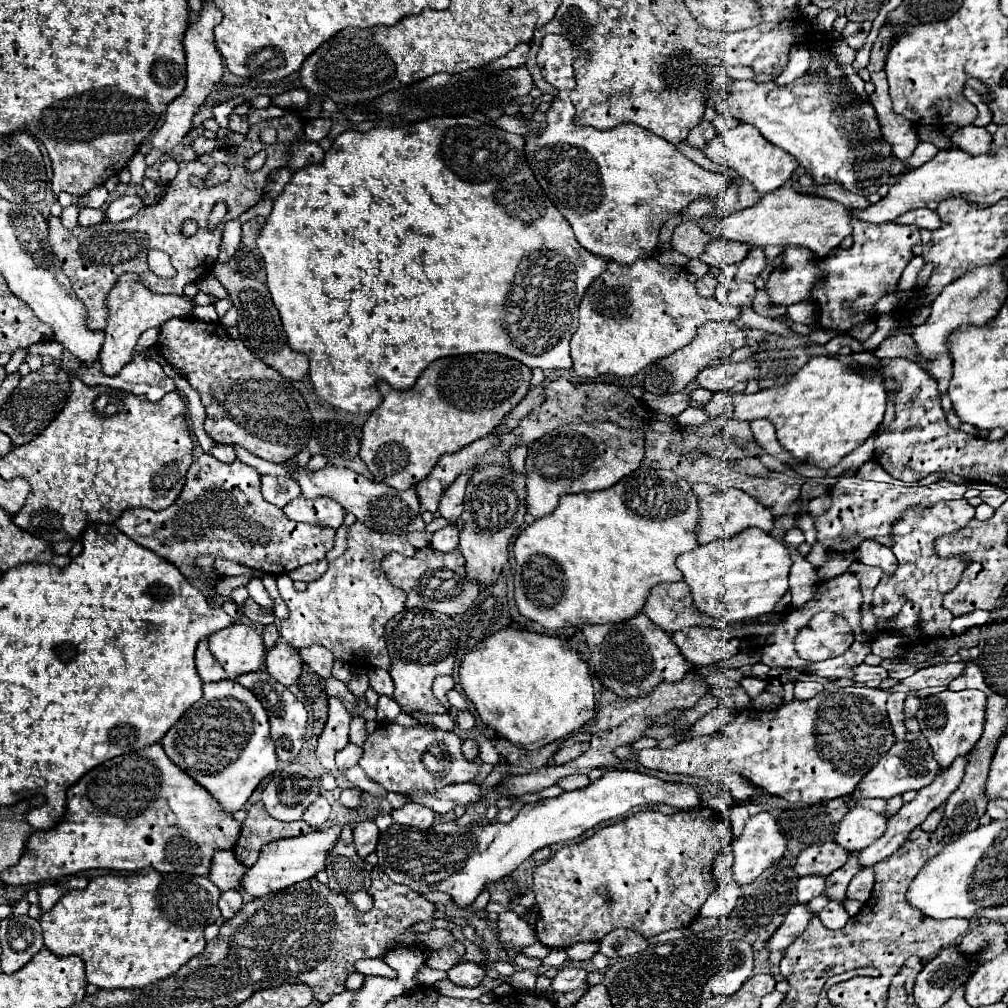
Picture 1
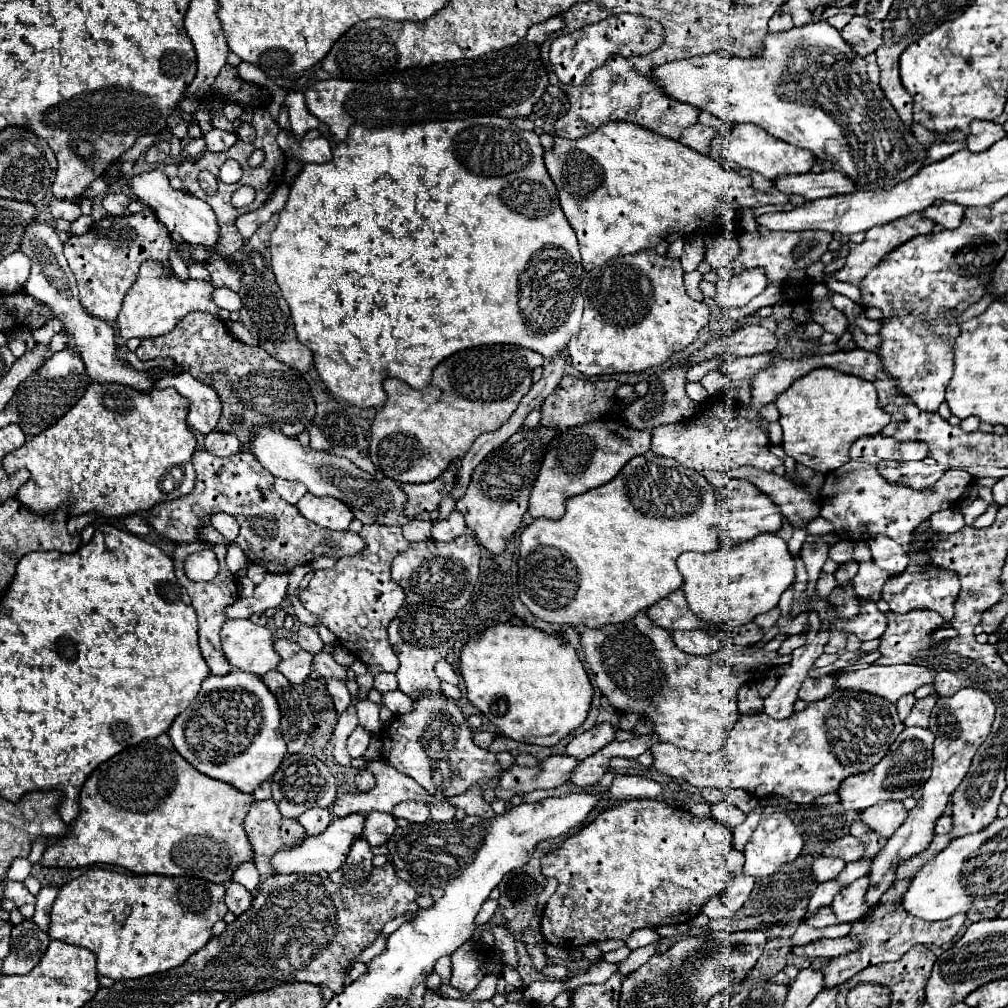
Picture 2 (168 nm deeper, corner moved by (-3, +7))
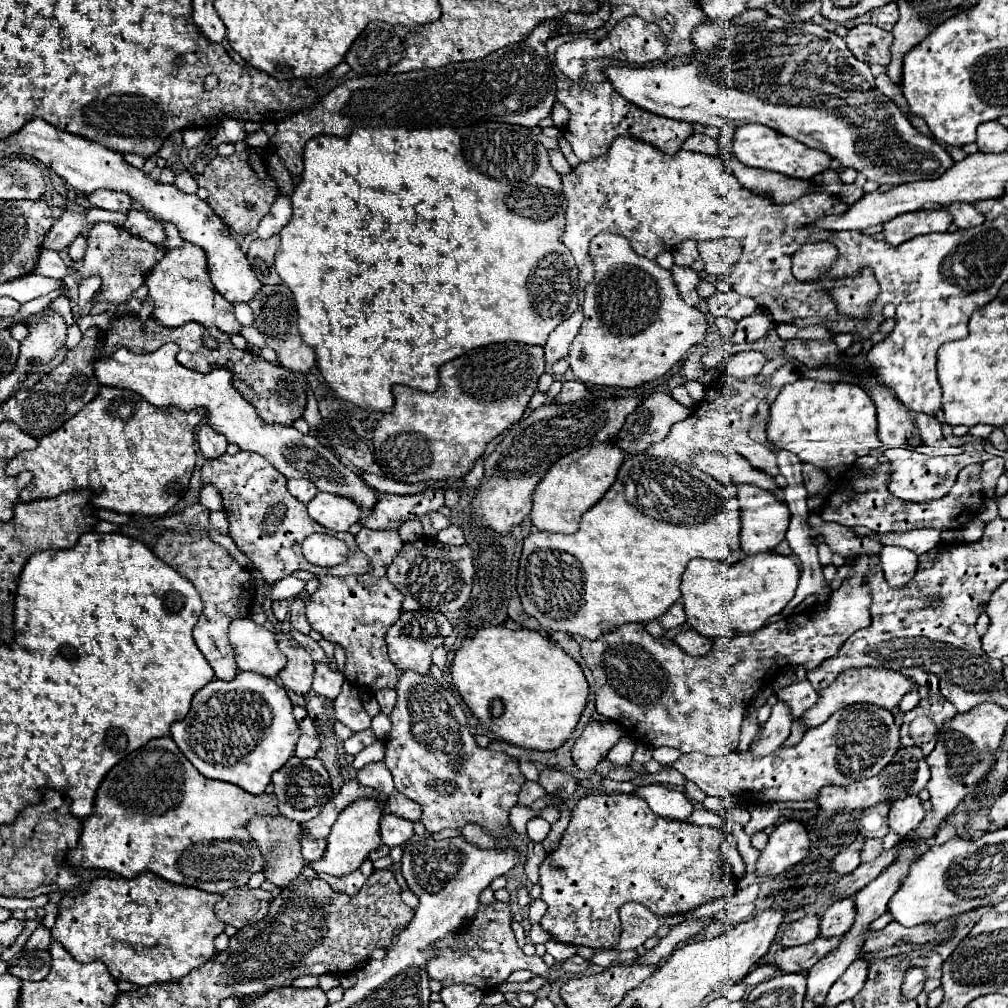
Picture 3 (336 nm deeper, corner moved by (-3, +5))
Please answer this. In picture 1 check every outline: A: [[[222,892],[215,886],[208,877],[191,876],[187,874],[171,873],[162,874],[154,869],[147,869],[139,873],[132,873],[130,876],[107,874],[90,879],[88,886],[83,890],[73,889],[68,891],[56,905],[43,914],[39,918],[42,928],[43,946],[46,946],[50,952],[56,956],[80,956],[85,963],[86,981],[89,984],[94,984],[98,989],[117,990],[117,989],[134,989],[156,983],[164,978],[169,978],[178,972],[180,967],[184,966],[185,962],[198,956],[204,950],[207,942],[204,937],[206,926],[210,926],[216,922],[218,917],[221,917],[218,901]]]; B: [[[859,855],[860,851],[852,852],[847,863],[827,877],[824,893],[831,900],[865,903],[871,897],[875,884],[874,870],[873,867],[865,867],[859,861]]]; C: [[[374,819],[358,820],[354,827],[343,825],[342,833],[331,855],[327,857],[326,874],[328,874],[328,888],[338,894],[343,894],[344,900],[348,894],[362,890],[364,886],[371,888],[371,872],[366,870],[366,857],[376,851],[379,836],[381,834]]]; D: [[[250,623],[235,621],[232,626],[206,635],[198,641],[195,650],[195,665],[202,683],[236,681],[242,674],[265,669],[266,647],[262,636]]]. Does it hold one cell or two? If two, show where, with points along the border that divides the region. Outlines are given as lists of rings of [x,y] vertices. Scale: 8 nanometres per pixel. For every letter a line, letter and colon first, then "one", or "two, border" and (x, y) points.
A: one
B: two, border (864, 867), (850, 880), (844, 891), (845, 899)
C: two, border (353, 827), (352, 836), (355, 851), (364, 859)
D: two, border (209, 635), (209, 649), (227, 678)

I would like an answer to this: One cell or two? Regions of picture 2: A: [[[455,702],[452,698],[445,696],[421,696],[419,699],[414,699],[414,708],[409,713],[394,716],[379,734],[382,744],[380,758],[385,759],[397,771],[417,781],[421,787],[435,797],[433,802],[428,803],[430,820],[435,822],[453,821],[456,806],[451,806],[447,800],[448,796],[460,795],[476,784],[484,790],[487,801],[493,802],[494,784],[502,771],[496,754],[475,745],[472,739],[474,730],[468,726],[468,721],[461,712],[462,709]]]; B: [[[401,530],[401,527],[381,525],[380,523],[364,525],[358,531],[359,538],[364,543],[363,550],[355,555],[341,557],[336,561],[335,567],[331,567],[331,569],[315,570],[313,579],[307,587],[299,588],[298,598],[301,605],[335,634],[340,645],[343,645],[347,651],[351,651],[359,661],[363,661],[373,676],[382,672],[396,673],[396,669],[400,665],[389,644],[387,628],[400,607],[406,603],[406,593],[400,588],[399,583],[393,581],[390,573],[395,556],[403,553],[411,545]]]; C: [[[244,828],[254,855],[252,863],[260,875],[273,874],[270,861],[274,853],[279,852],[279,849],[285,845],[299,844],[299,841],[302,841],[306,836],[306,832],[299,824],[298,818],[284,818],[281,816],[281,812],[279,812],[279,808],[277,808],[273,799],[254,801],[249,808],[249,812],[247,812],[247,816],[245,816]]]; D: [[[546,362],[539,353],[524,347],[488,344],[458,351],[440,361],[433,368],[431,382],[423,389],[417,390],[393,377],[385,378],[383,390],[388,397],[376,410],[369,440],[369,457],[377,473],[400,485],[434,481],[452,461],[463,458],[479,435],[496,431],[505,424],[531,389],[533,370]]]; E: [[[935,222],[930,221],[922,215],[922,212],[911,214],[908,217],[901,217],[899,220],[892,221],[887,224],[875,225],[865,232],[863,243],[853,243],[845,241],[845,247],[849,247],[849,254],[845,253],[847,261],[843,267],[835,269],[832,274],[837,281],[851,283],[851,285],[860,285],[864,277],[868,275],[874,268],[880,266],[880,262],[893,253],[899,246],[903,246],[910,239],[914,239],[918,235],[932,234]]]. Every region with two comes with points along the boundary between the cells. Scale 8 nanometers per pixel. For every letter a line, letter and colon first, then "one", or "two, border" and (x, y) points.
A: one
B: one
C: one
D: one
E: one

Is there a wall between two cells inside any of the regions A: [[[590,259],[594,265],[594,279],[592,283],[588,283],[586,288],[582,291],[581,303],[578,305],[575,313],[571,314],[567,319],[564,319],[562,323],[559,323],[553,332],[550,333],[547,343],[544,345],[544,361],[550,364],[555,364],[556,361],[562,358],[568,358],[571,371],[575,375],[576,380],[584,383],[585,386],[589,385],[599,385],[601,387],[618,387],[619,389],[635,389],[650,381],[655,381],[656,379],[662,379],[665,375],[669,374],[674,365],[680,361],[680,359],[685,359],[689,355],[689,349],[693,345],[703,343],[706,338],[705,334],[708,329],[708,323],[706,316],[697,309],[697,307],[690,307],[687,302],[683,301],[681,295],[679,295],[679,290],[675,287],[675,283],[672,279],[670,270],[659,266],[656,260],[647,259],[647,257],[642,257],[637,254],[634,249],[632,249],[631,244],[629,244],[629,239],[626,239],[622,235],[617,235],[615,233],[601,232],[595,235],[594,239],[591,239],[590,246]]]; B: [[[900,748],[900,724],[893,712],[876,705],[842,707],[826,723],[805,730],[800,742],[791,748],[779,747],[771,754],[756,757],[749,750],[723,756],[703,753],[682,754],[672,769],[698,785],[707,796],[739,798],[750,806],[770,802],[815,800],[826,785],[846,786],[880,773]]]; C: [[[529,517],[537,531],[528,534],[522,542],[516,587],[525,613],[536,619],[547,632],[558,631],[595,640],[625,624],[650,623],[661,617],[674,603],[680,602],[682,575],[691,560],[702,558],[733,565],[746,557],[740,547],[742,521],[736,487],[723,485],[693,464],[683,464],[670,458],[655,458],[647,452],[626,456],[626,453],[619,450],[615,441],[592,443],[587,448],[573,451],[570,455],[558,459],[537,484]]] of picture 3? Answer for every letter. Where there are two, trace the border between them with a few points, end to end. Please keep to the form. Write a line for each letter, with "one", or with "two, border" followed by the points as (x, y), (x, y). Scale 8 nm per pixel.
A: two, border (581, 303), (583, 320), (576, 335), (570, 342), (567, 351), (568, 357)
B: one
C: two, border (626, 456), (618, 468), (611, 486), (581, 516), (576, 531), (560, 533), (537, 530)

